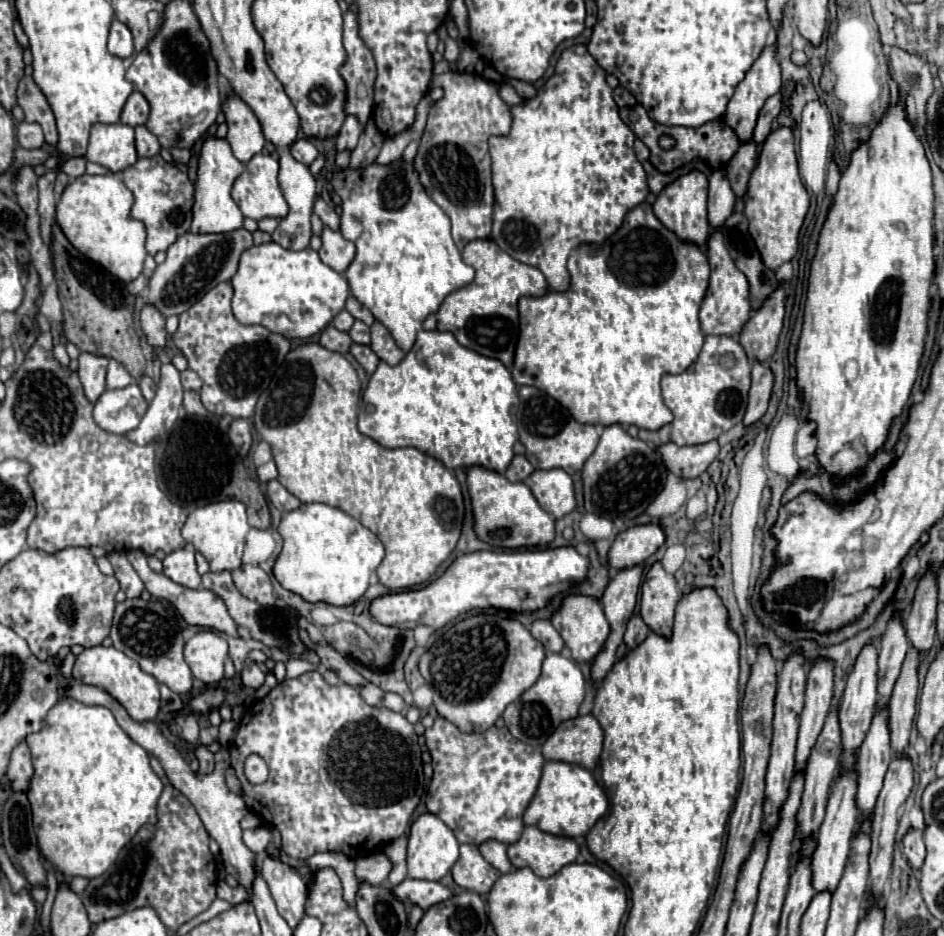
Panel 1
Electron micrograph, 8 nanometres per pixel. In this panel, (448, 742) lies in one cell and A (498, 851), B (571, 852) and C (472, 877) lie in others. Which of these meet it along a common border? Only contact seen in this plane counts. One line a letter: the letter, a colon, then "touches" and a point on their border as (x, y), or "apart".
A: touches (496, 841)
B: touches (519, 837)
C: touches (470, 843)

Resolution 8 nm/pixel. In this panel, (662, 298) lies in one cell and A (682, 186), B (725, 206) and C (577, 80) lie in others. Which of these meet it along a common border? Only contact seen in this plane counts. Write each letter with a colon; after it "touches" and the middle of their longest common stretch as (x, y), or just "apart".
A: touches (674, 231)
B: apart
C: touches (591, 242)

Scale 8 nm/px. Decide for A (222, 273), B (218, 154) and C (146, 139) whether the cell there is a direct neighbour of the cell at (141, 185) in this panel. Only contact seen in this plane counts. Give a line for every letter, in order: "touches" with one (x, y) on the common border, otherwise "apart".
A: touches (175, 239)
B: touches (192, 206)
C: touches (148, 157)

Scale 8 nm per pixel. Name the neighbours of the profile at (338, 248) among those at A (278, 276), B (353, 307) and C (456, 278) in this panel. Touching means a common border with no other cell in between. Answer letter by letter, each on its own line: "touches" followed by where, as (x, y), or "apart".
A: touches (328, 265)
B: apart
C: touches (355, 249)

